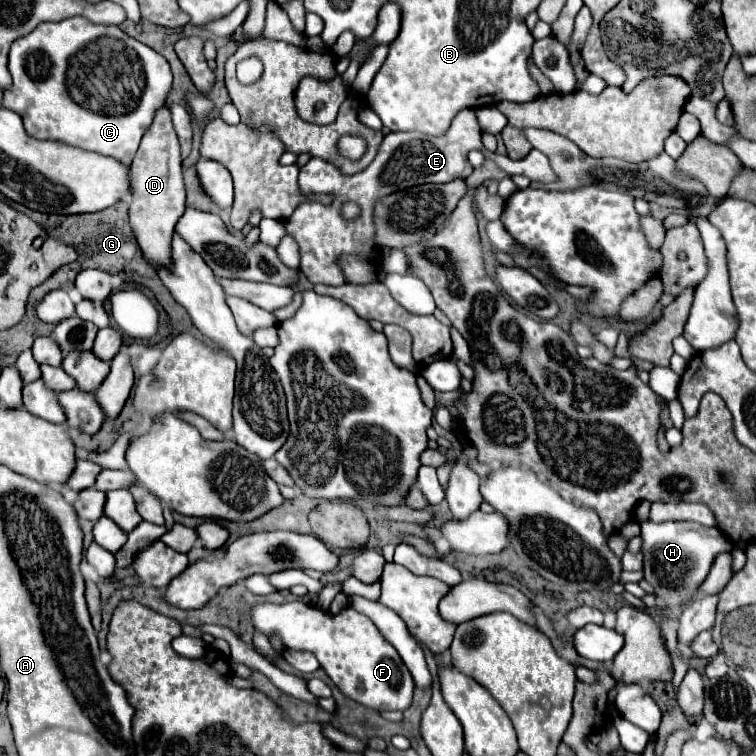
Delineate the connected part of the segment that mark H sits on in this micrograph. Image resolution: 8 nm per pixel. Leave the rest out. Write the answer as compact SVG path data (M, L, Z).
M667 521L667 523L641 523L643 537L643 573L645 581L655 589L655 595L667 605L683 605L693 599L699 583L707 577L715 555L731 551L731 541L717 527L701 527L691 521Z

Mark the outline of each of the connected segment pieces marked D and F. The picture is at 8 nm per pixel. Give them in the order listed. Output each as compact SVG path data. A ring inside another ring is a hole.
M165 105L157 109L153 125L143 135L139 151L131 163L131 189L133 201L129 221L143 255L161 265L171 263L171 235L185 211L185 187L181 173L179 137L175 135L171 123L171 111Z
M291 601L283 605L253 605L253 627L265 635L279 633L285 647L305 649L315 653L321 667L333 679L333 683L351 699L377 711L405 711L413 699L413 677L407 671L399 653L383 639L381 631L367 617L351 607L345 607L337 615L329 615L311 603Z

